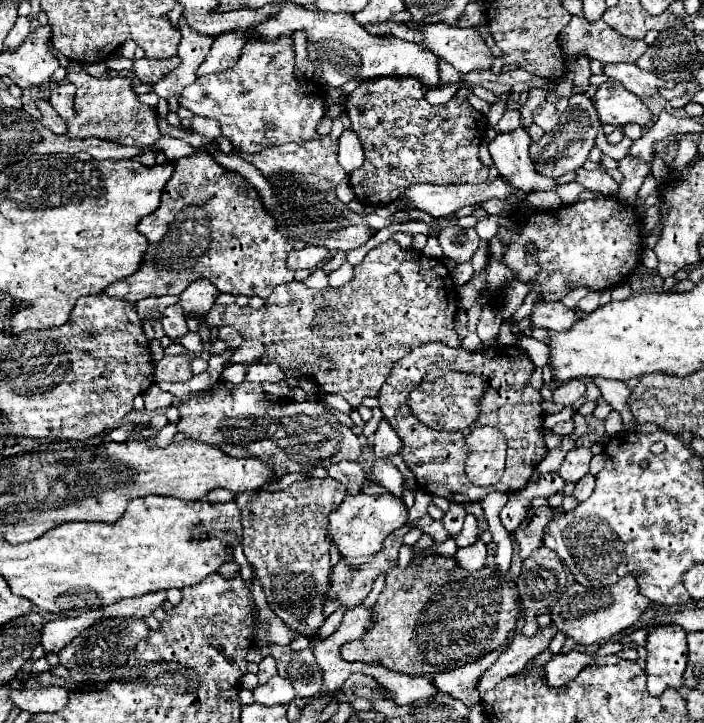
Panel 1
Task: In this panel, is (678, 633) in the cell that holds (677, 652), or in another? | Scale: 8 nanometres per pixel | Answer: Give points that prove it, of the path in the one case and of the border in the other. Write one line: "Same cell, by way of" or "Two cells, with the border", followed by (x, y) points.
Same cell, by way of (676, 643)

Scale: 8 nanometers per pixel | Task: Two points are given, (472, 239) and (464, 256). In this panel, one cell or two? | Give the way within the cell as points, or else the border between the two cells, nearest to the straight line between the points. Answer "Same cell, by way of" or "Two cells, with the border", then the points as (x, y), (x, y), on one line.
Same cell, by way of (469, 248)

